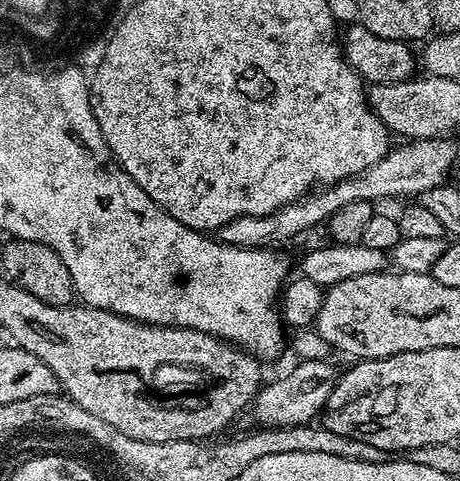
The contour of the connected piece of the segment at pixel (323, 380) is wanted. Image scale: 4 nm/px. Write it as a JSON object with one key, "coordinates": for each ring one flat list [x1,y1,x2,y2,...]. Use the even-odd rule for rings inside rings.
{"coordinates":[[325,358,296,362,287,375,274,379,259,387,252,404,252,412,262,427,295,427,301,423,310,423,319,418,325,408,332,389,338,384,339,368,326,363]]}

